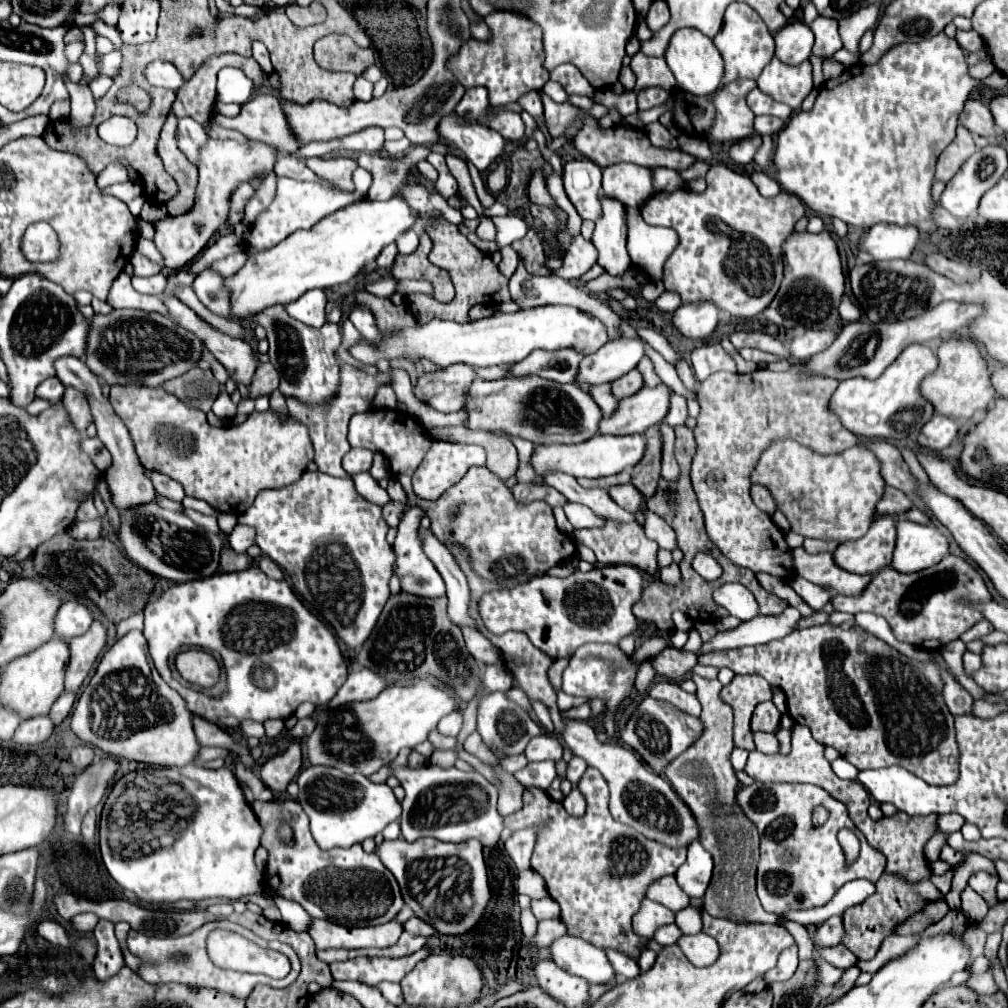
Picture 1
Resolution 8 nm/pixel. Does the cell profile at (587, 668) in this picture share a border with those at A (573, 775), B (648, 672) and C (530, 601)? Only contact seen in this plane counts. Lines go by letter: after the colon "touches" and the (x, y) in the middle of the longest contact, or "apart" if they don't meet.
A: apart
B: touches (634, 677)
C: touches (575, 651)

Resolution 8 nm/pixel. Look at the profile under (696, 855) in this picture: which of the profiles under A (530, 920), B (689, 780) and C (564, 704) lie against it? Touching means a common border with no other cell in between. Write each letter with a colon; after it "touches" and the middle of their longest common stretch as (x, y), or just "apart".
A: apart
B: touches (712, 865)
C: apart

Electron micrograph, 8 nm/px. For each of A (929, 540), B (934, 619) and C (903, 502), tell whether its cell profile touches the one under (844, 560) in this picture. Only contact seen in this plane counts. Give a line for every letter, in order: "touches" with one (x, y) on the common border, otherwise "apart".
A: touches (895, 542)
B: touches (881, 569)
C: touches (886, 514)

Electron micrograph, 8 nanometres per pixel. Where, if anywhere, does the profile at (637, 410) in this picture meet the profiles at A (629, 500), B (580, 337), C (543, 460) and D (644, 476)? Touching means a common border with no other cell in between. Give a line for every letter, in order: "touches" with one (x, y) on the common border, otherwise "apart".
A: apart
B: apart
C: touches (621, 434)
D: touches (650, 426)

